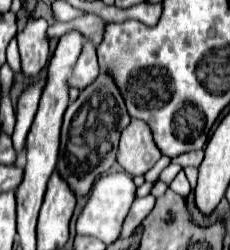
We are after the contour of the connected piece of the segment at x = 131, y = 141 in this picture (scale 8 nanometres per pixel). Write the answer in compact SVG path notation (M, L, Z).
M131 120L119 140L117 162L131 176L141 176L155 166L161 152L151 136L151 128L143 120Z

